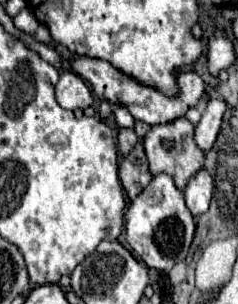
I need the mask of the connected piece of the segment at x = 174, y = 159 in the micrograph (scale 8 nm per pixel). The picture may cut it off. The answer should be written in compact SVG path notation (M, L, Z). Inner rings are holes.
M178 117L164 125L152 125L142 141L150 163L150 171L154 175L168 173L176 181L178 189L184 189L184 185L188 183L188 177L192 177L192 173L196 173L204 165L204 153L194 141L194 125L186 117Z

